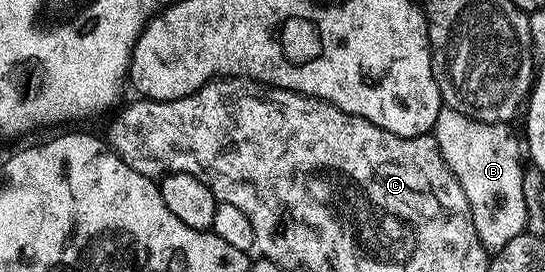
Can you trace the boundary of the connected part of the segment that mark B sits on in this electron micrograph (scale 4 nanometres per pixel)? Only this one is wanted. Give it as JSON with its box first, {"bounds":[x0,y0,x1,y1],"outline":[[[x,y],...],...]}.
{"bounds":[431,108,529,252],"outline":[[[442,108],[431,131],[437,139],[443,160],[451,168],[455,180],[467,196],[471,208],[471,220],[475,220],[475,232],[490,252],[502,250],[515,236],[526,233],[529,216],[523,198],[523,178],[526,167],[523,162],[523,142],[513,135],[512,125],[483,124],[455,112]]]}

